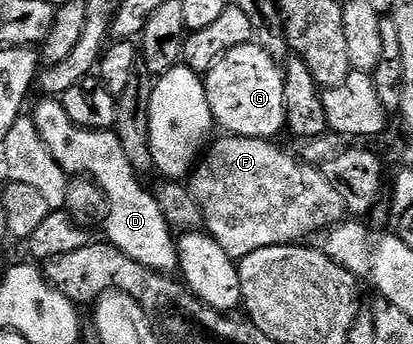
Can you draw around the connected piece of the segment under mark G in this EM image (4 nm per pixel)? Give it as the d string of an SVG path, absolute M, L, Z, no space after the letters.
M249 43L234 47L203 78L204 90L208 96L213 122L224 128L225 134L234 137L253 137L254 139L276 139L285 132L284 123L284 74L275 58L269 56L259 43Z

